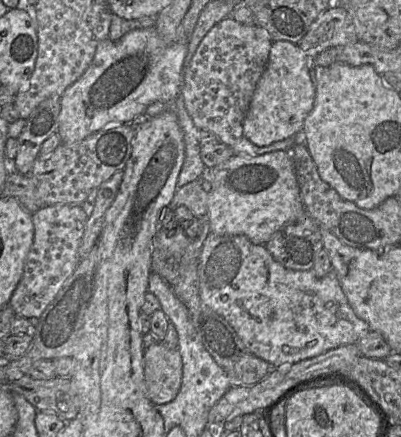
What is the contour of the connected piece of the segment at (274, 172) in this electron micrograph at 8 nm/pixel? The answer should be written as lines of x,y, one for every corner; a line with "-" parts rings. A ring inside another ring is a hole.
275,150
258,156
234,154
215,167
205,167
200,178
211,184
207,199
210,233
243,235
253,244
265,245
284,226
308,215
290,152

